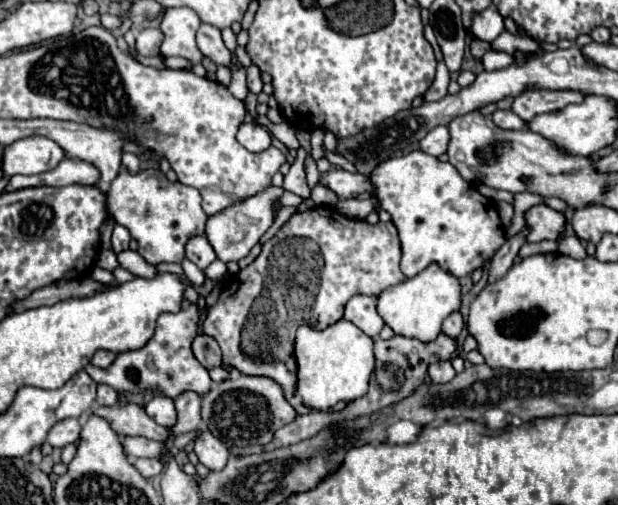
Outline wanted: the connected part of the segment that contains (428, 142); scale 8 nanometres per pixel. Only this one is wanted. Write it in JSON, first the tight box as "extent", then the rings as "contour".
{"extent":[420,127,450,157],"contour":[[[434,127],[432,131],[428,131],[428,135],[424,139],[420,139],[420,149],[428,155],[434,155],[434,157],[440,157],[442,153],[446,153],[448,149],[448,141],[450,141],[450,135],[448,135],[448,129],[446,127]]]}

